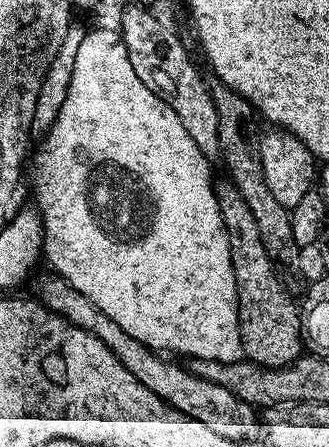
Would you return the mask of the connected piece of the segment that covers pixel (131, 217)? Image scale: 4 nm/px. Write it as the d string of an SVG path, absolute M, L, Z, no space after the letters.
M95 29L87 33L79 41L75 49L75 62L71 65L71 81L66 82L65 92L59 103L59 114L55 116L53 127L42 138L39 154L35 157L35 201L37 212L43 218L43 253L45 261L52 265L54 272L85 299L89 299L117 327L129 331L133 339L156 351L184 353L187 359L196 357L217 363L233 363L244 360L243 344L239 334L239 302L235 295L235 280L229 255L229 243L223 226L223 215L219 210L219 199L215 194L212 162L189 139L189 131L181 127L181 119L160 99L141 79L137 79L137 71L133 71L133 63L129 61L129 51L125 47L122 36L111 29Z

